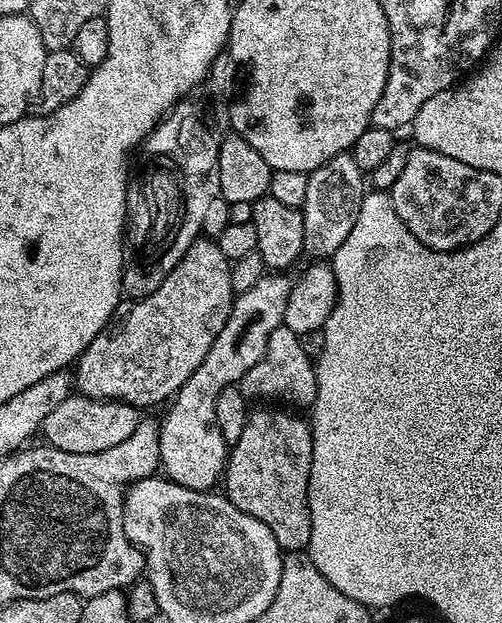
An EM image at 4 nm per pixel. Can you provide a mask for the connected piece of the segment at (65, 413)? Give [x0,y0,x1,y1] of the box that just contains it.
[41,392,141,452]

